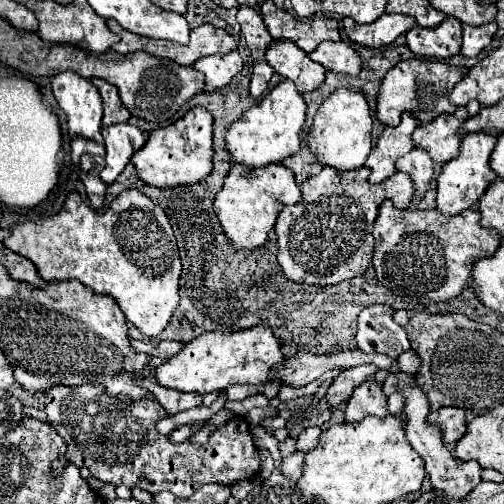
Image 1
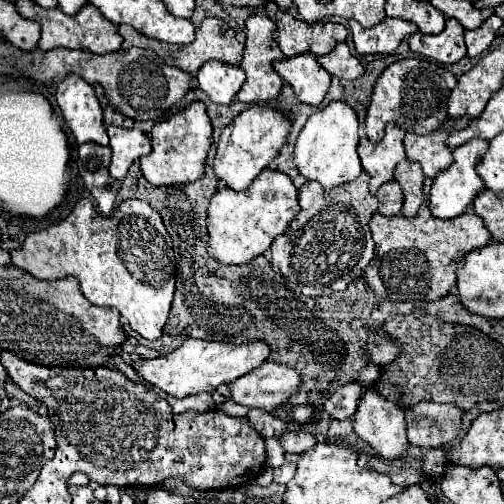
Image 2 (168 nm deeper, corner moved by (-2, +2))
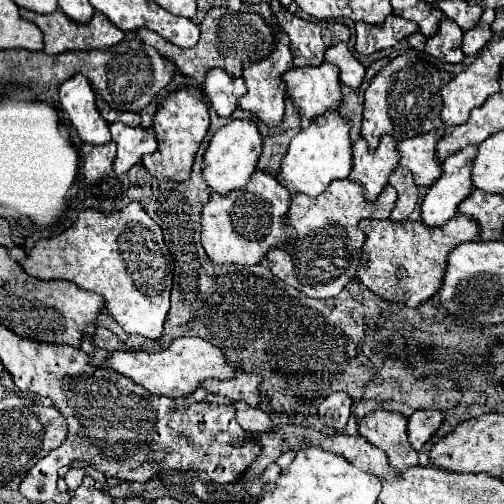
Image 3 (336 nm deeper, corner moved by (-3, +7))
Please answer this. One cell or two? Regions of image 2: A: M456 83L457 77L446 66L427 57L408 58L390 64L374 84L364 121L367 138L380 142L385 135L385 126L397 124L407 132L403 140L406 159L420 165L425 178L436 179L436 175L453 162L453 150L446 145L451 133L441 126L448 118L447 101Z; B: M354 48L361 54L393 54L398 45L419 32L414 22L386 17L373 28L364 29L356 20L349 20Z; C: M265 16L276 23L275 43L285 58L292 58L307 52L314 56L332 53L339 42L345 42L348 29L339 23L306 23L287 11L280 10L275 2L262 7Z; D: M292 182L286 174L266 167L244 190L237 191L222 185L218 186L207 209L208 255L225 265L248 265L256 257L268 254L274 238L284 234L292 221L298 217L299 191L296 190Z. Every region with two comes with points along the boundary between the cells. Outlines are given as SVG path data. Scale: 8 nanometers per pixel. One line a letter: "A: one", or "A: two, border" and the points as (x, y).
A: two, border (440, 128), (424, 134), (418, 134), (414, 131), (407, 132)
B: one
C: one
D: one

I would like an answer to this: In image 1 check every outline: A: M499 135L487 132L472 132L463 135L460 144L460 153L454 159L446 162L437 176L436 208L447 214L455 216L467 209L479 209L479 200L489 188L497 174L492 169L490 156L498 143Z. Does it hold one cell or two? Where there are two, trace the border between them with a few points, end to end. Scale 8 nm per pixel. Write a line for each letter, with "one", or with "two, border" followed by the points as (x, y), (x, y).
A: one

